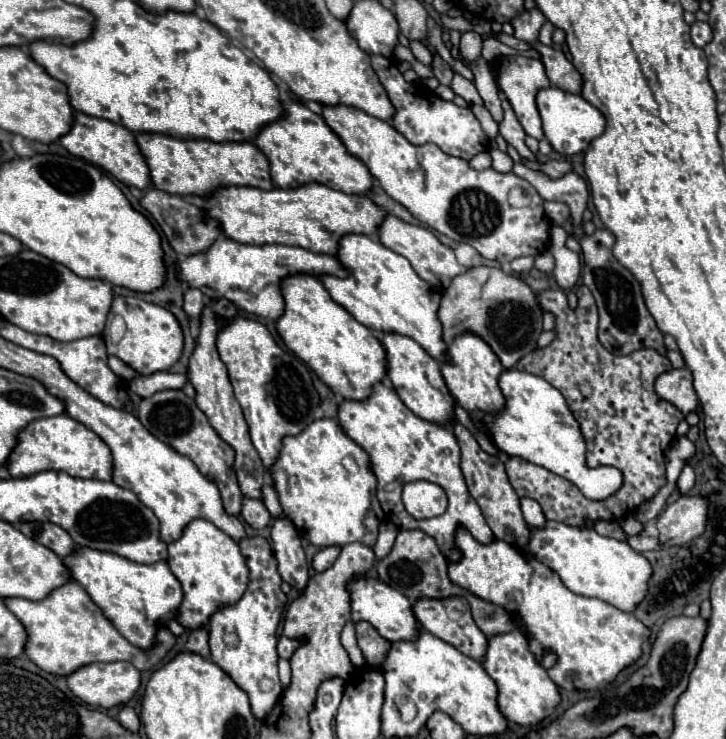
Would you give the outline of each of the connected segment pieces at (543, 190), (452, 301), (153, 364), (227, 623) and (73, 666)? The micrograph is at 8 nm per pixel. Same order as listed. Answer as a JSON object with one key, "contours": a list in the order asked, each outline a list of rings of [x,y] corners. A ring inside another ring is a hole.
{"contours":[[[[515,164],[513,166],[513,174],[517,174],[519,178],[525,178],[527,182],[531,182],[545,201],[567,204],[571,208],[573,226],[581,226],[583,224],[581,216],[583,216],[583,210],[587,208],[589,192],[587,192],[585,180],[579,174],[567,172],[563,178],[551,180],[545,174],[527,168],[525,164]]],[[[477,266],[459,274],[443,292],[439,322],[443,326],[443,340],[453,340],[461,332],[475,332],[493,348],[505,368],[513,368],[519,358],[535,350],[541,334],[543,310],[533,290],[523,280],[499,268]]],[[[117,296],[113,300],[111,314],[121,314],[125,318],[127,330],[125,330],[125,336],[121,338],[121,342],[117,342],[113,346],[113,352],[109,352],[109,354],[121,358],[125,364],[129,364],[141,376],[147,376],[147,374],[153,374],[159,370],[169,370],[181,358],[183,332],[179,328],[179,322],[175,320],[175,316],[169,310],[165,310],[157,304],[149,304],[135,296]]],[[[265,538],[239,540],[241,554],[247,560],[249,584],[241,600],[219,608],[209,618],[209,648],[211,660],[219,664],[247,694],[251,710],[257,718],[265,718],[277,702],[283,684],[277,676],[277,628],[283,620],[287,598],[281,590],[281,576],[277,574],[277,560]]],[[[73,580],[55,588],[45,600],[31,602],[25,598],[5,598],[5,606],[25,626],[27,632],[25,654],[29,656],[29,660],[35,662],[41,670],[59,676],[67,676],[91,662],[117,662],[117,660],[127,660],[137,670],[151,670],[157,662],[165,658],[165,654],[175,644],[175,636],[167,628],[161,628],[157,632],[157,642],[151,650],[141,650],[133,646],[115,630],[115,626],[103,616],[103,612],[97,606],[93,610],[93,600]]]]}

